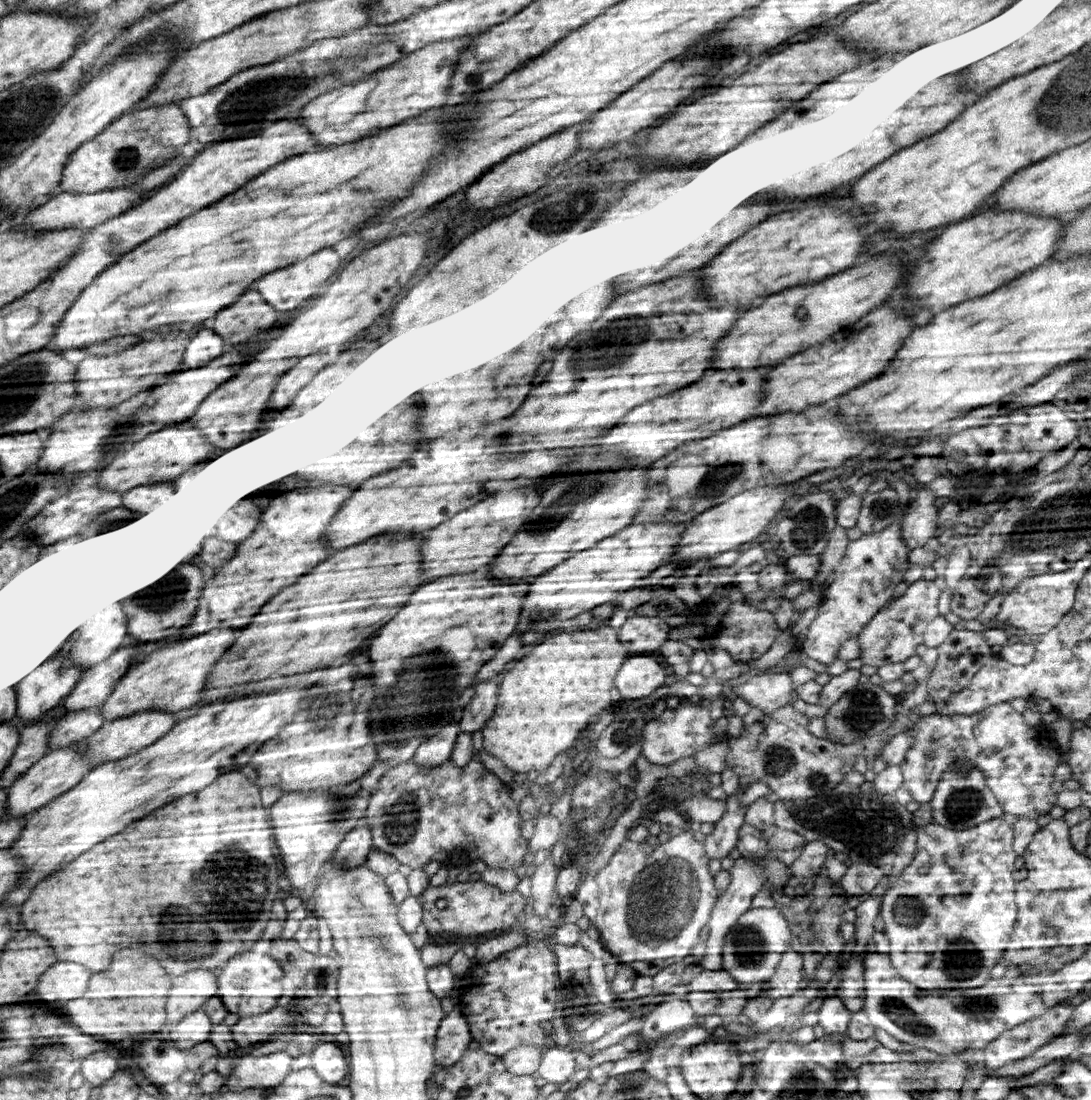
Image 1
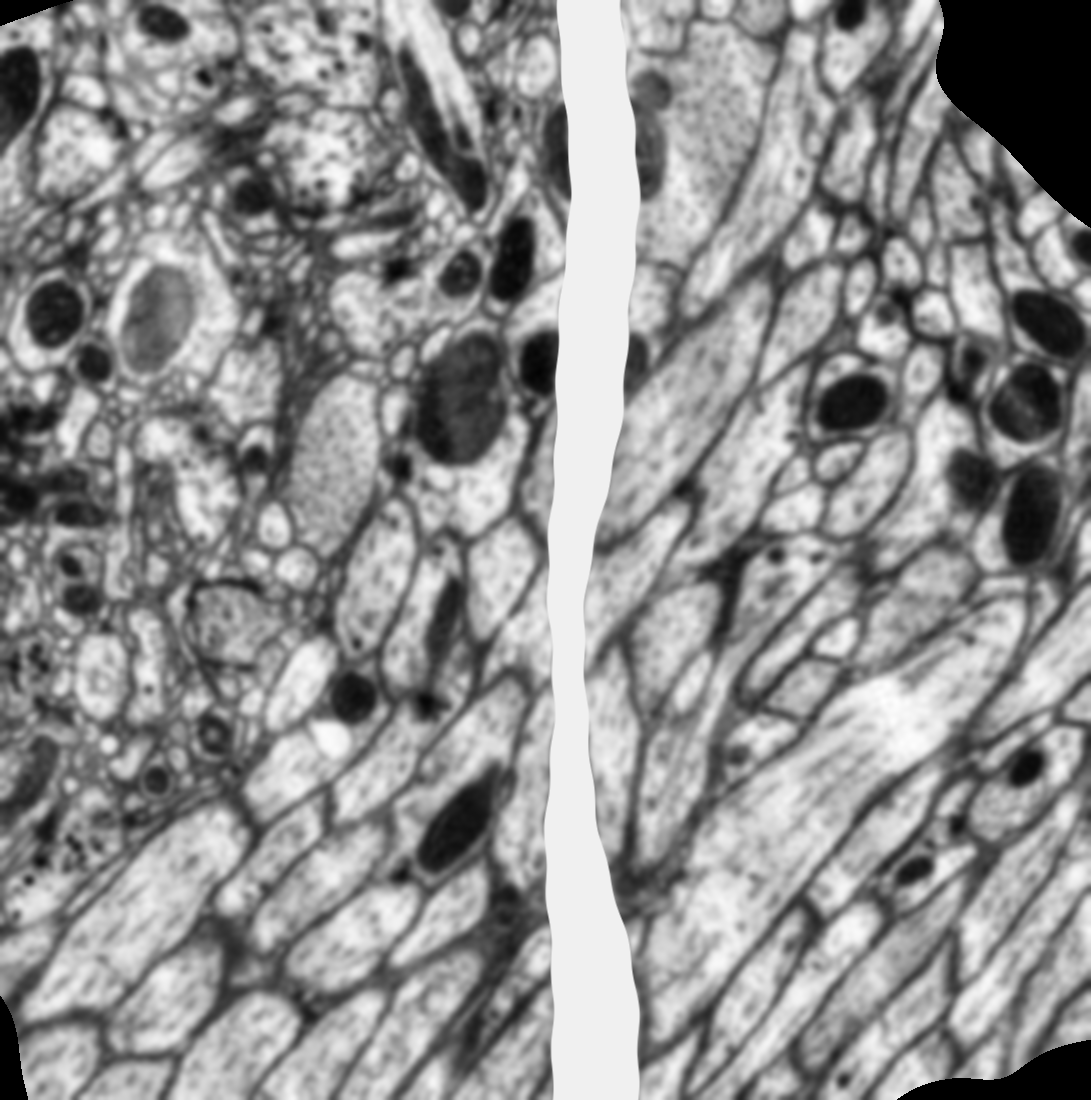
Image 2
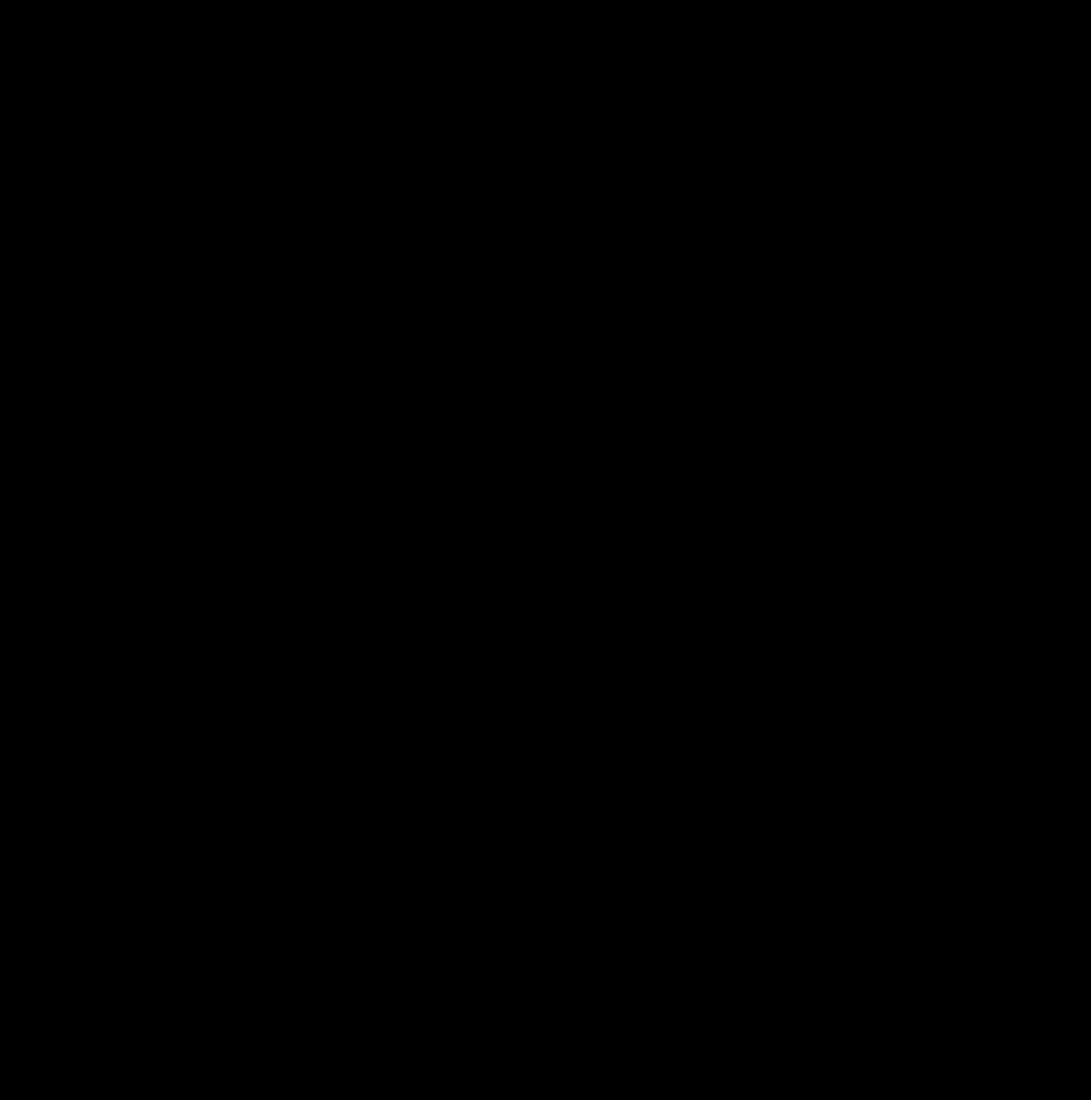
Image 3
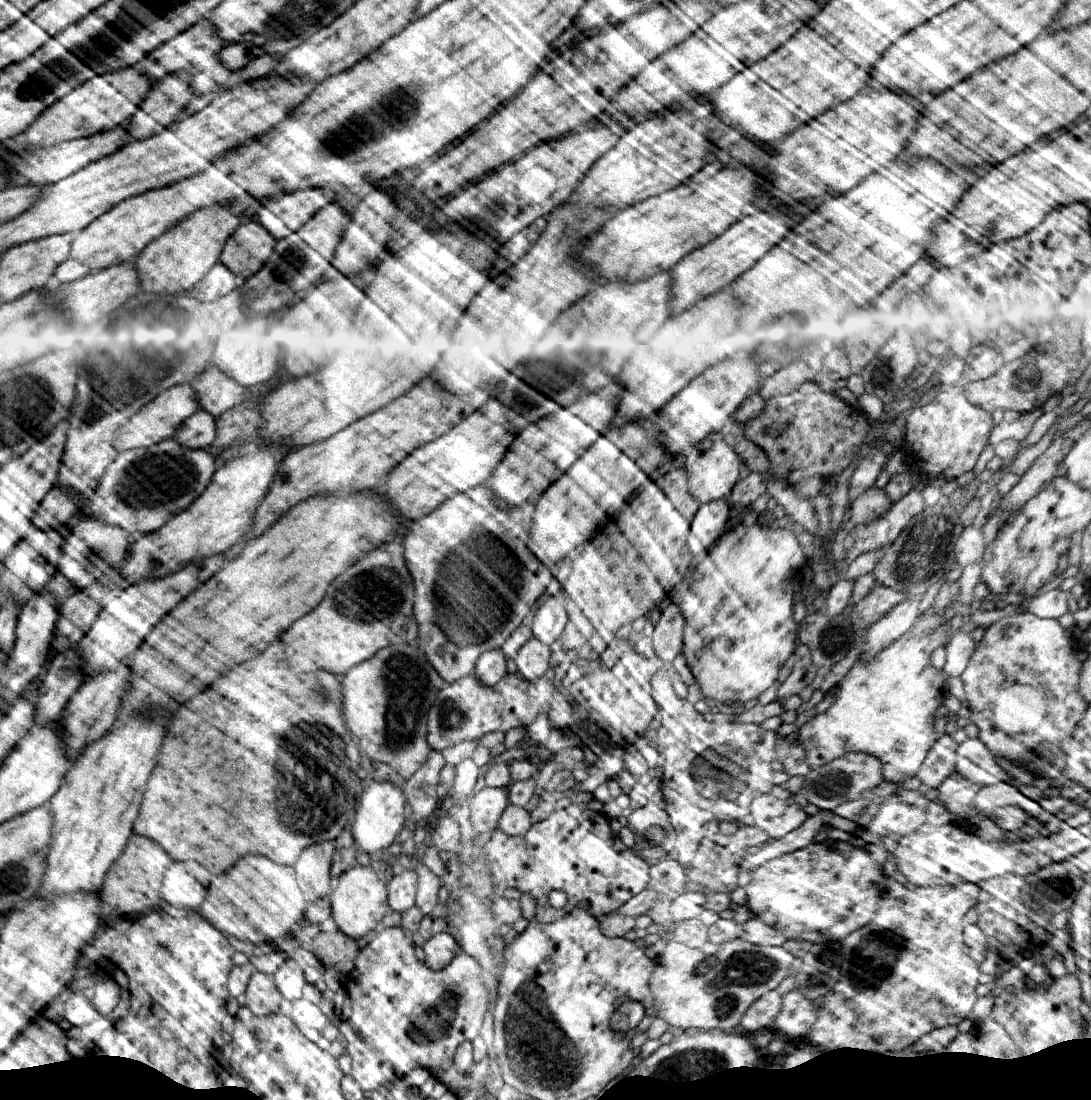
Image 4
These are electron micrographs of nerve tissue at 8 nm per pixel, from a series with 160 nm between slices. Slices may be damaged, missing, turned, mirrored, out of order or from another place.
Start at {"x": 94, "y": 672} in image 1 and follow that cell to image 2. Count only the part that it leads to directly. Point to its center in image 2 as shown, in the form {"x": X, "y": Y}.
{"x": 861, "y": 277}

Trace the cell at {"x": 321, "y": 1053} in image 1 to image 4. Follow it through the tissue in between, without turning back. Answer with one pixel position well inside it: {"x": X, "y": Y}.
{"x": 439, "y": 951}

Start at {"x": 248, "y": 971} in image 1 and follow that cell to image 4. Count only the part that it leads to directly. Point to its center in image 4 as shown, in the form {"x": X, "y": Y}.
{"x": 360, "y": 900}

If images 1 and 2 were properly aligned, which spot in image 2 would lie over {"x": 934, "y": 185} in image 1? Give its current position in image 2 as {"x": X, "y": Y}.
{"x": 211, "y": 1078}

